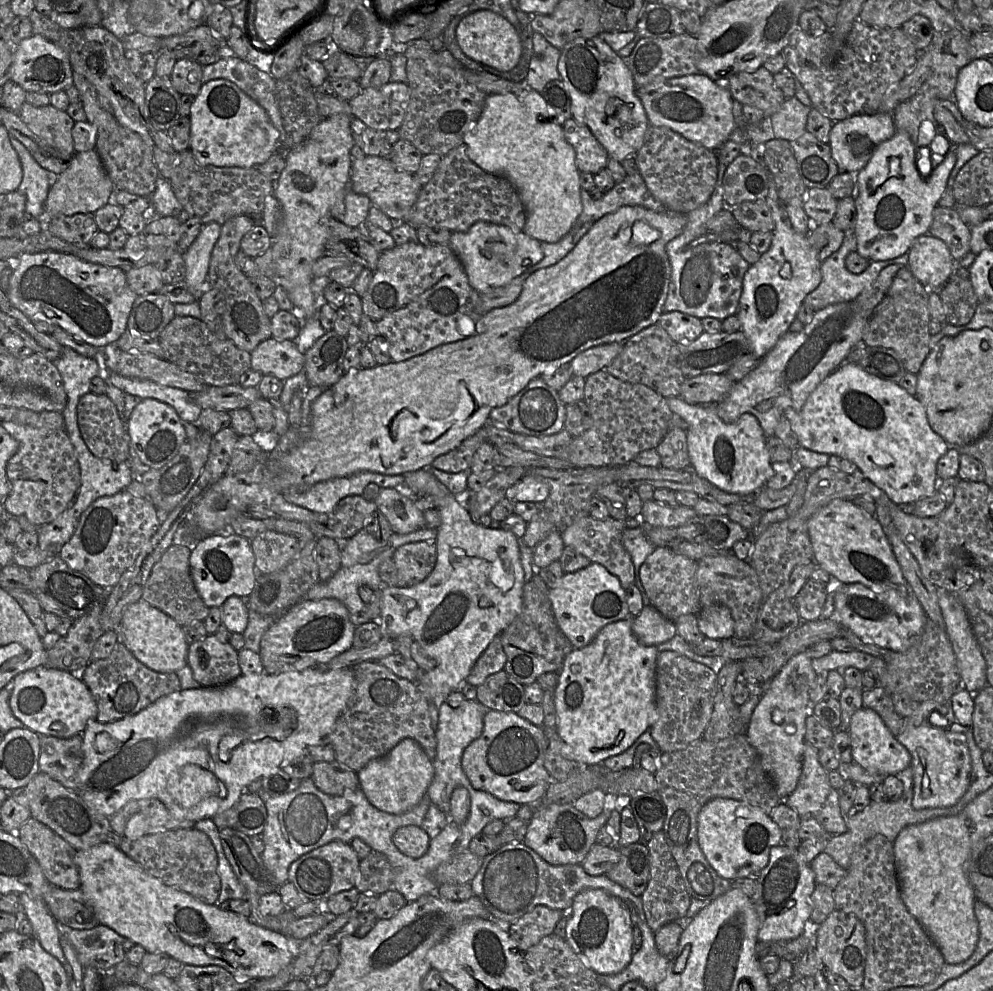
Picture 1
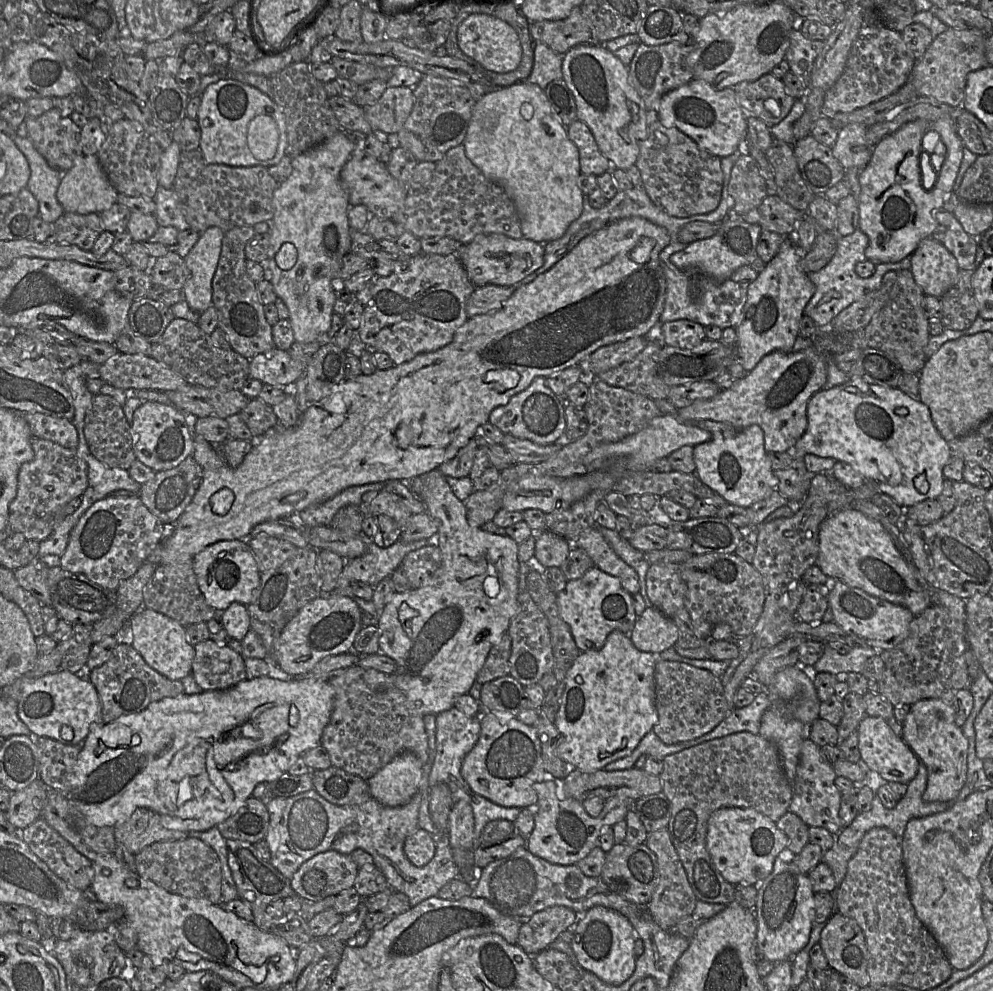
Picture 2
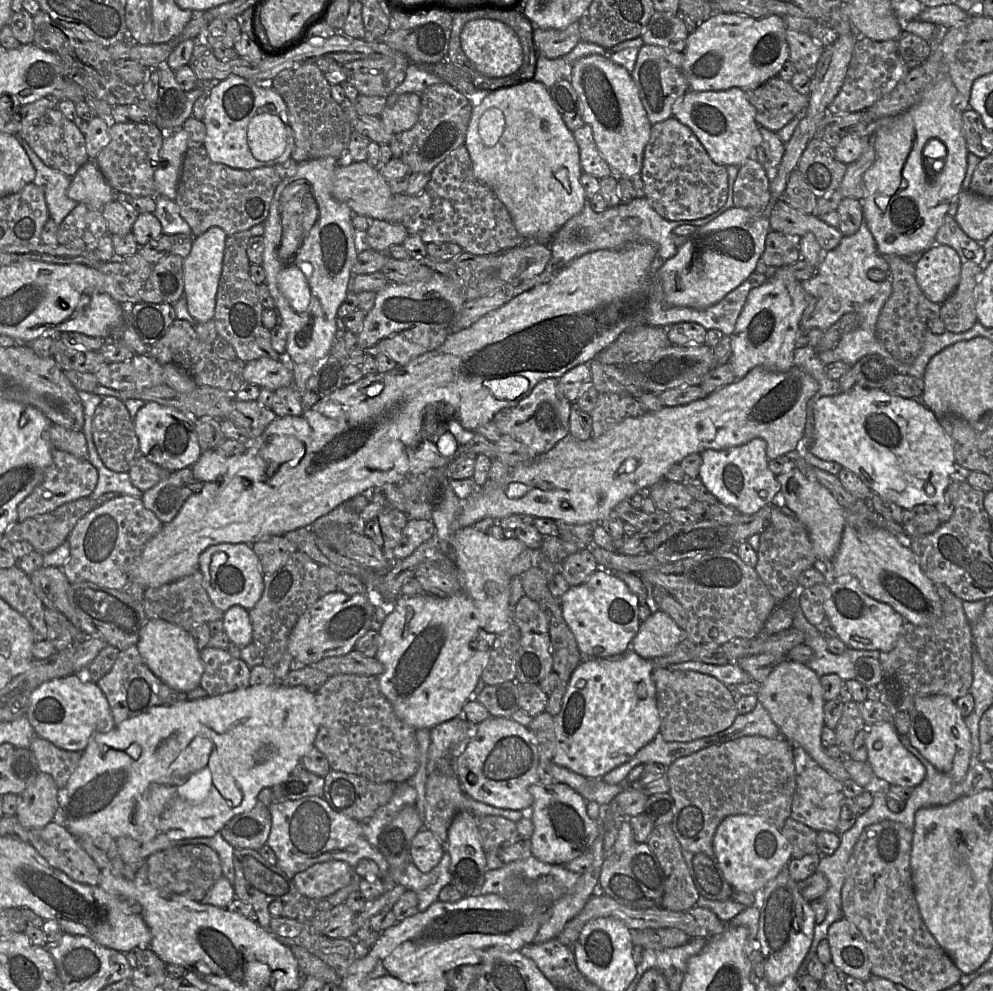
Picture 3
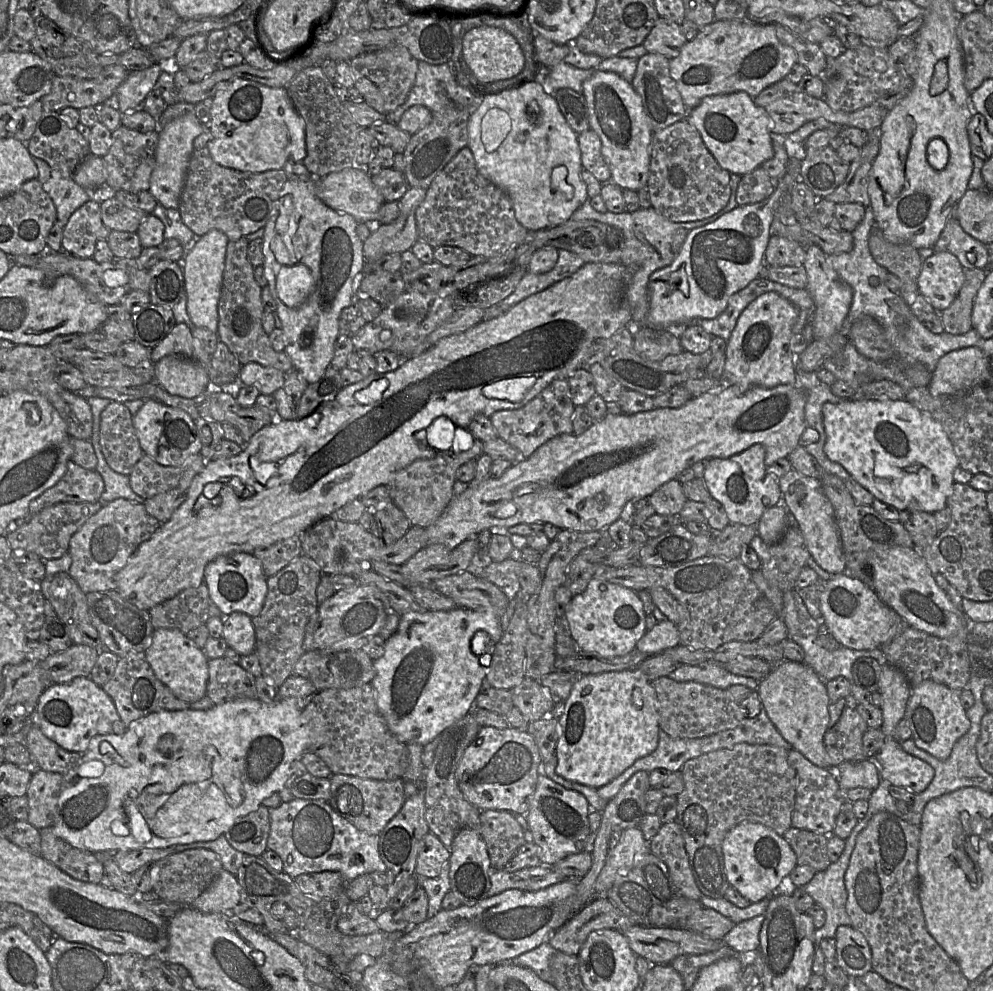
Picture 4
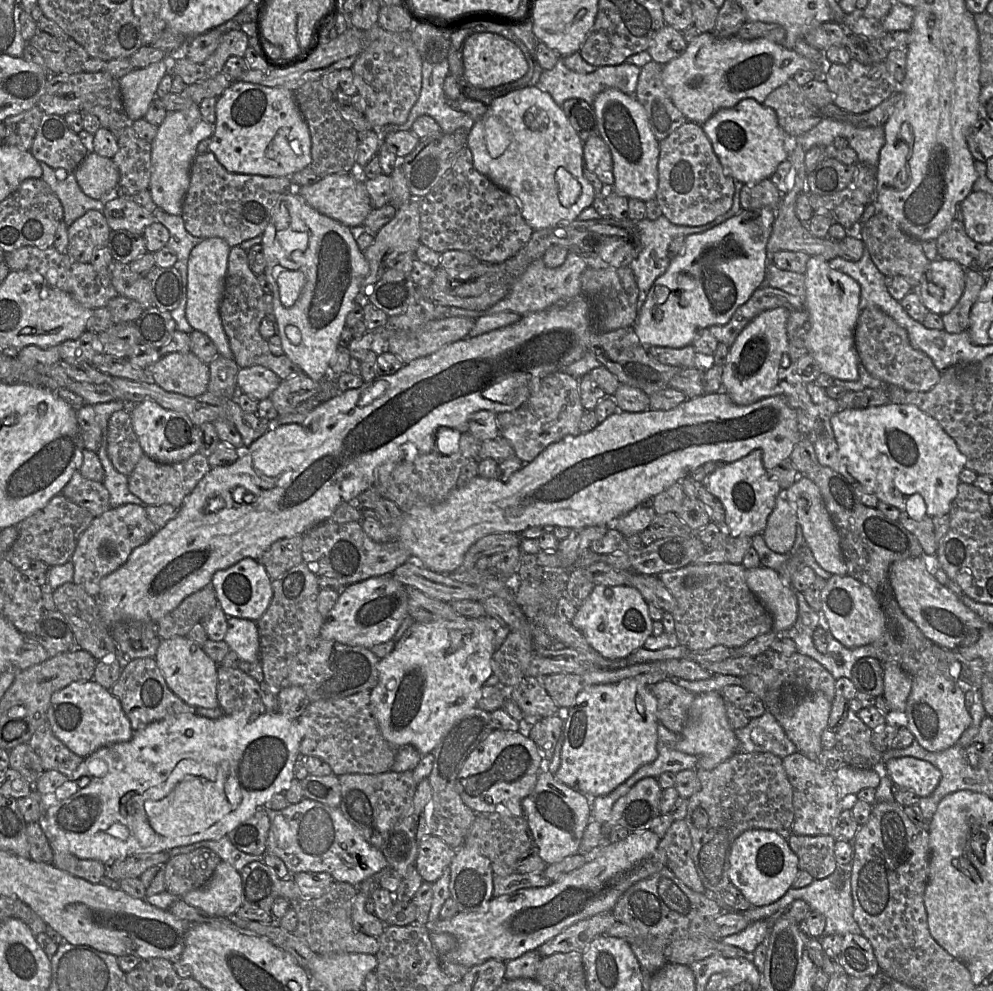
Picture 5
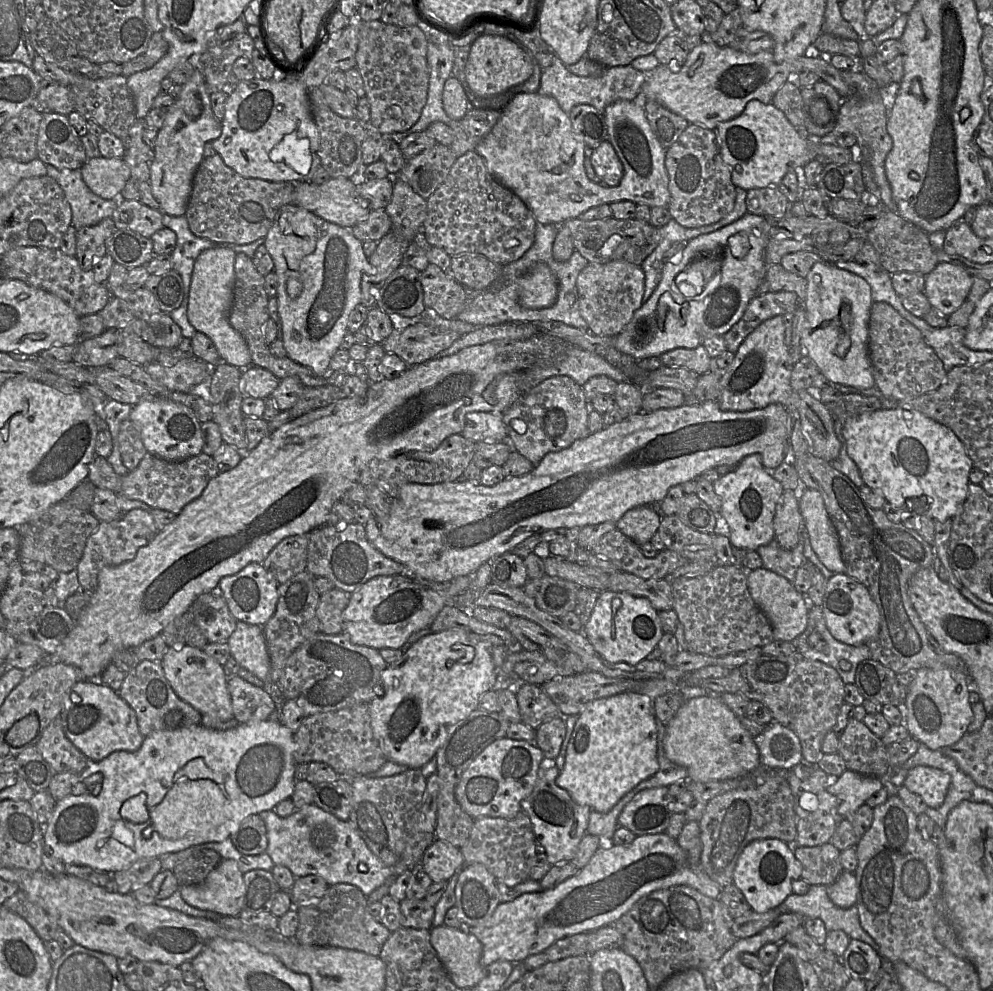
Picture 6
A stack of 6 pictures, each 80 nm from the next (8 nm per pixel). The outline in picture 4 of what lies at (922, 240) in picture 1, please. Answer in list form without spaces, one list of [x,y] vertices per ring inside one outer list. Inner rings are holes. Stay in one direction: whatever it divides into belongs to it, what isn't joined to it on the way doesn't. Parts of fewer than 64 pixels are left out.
[[[935,252],[923,260],[918,277],[918,291],[938,312],[947,309],[965,281],[965,270],[949,252]]]

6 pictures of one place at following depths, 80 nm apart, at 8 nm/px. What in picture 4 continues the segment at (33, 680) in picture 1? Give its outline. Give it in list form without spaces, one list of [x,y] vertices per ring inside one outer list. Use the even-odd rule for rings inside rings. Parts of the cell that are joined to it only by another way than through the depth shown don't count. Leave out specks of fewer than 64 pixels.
[[[76,677],[64,684],[51,684],[39,697],[36,710],[31,715],[31,723],[38,725],[49,739],[67,751],[80,754],[87,750],[91,739],[99,734],[98,724],[103,720],[112,728],[112,734],[122,735],[127,730],[111,697],[89,677]]]

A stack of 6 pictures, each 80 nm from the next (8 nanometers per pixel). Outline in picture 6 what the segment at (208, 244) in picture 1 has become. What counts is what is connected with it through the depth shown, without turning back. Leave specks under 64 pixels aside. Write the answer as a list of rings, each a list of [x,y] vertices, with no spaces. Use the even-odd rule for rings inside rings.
[[[210,248],[203,251],[195,261],[187,309],[189,323],[214,343],[220,361],[239,369],[251,366],[251,355],[246,341],[229,323],[228,315],[232,304],[235,282],[235,257],[230,248]]]

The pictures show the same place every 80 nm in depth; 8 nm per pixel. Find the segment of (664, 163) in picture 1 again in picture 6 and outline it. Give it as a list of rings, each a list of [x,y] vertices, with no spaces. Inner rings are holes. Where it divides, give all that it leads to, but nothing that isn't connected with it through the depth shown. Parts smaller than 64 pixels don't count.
[[[690,123],[677,141],[666,149],[665,167],[669,176],[671,217],[689,228],[715,223],[735,206],[736,185],[724,162],[715,130]]]

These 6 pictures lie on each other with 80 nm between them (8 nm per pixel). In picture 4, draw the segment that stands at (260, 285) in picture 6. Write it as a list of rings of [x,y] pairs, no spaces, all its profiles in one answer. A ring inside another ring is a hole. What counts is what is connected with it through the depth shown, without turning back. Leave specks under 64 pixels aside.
[[[246,237],[229,241],[226,251],[225,268],[218,302],[217,335],[237,357],[241,365],[258,363],[276,368],[285,374],[294,370],[293,364],[284,351],[276,352],[270,343],[269,335],[262,326],[264,312],[261,287],[254,278],[254,267],[247,255],[249,242]]]

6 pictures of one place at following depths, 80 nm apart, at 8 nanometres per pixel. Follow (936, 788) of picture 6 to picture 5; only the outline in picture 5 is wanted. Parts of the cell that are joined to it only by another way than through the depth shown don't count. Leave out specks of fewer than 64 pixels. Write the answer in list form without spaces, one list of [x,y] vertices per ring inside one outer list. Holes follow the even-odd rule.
[[[905,756],[883,762],[892,783],[913,792],[919,798],[930,796],[941,780],[938,768],[925,760]]]

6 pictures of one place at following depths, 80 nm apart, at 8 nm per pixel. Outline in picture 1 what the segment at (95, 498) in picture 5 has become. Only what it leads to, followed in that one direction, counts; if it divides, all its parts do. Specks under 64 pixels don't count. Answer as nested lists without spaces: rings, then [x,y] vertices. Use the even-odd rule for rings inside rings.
[[[13,421],[2,425],[18,442],[18,449],[6,467],[10,490],[3,501],[5,513],[25,517],[38,526],[52,522],[71,505],[81,483],[80,467],[67,432]]]

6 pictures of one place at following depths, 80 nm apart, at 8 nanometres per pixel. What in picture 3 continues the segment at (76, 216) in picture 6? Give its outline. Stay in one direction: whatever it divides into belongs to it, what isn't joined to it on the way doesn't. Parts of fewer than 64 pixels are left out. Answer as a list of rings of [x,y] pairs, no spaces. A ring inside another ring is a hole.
[[[25,139],[21,143],[36,171],[33,183],[43,190],[50,219],[59,225],[78,205],[67,194],[72,177],[47,166]]]

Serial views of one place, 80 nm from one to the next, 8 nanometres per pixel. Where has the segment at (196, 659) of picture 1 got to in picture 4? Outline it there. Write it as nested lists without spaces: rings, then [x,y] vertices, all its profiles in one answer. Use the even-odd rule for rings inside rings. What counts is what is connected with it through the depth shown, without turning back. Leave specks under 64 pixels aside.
[[[226,657],[208,660],[207,696],[215,705],[238,699],[256,699],[256,677]]]

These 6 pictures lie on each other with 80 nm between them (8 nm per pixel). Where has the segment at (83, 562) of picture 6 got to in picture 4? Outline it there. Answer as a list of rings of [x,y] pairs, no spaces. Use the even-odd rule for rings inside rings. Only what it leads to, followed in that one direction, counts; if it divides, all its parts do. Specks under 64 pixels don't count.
[[[124,498],[105,504],[71,537],[68,552],[72,563],[68,575],[85,594],[116,590],[115,575],[124,568],[140,544],[149,540],[160,525],[146,511],[144,504]]]

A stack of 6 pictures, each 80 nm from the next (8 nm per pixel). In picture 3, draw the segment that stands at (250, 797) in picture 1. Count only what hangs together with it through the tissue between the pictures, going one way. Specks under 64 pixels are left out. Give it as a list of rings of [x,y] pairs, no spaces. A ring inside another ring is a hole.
[[[258,800],[248,812],[234,816],[222,829],[223,838],[237,848],[259,850],[269,837],[272,818],[268,806]]]

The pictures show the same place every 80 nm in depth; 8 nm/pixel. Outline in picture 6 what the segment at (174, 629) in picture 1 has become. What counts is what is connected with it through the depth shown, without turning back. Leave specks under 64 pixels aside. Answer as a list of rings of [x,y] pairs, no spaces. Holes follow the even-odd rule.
[[[185,644],[181,648],[169,647],[161,661],[166,679],[177,696],[198,710],[221,721],[234,719],[231,697],[223,665],[207,655],[202,649]]]

